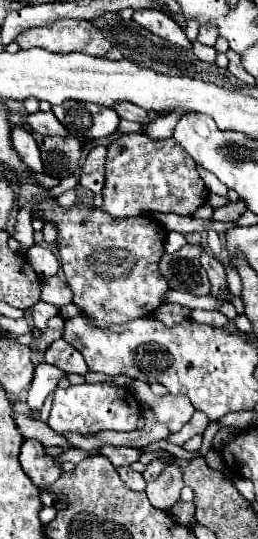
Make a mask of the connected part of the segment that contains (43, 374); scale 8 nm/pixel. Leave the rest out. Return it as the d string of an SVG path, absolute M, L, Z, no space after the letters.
M41 362L37 368L35 368L35 378L33 378L33 384L27 392L27 398L25 402L29 404L31 410L41 410L45 398L57 388L57 382L59 378L63 378L65 372L47 364L47 362Z

